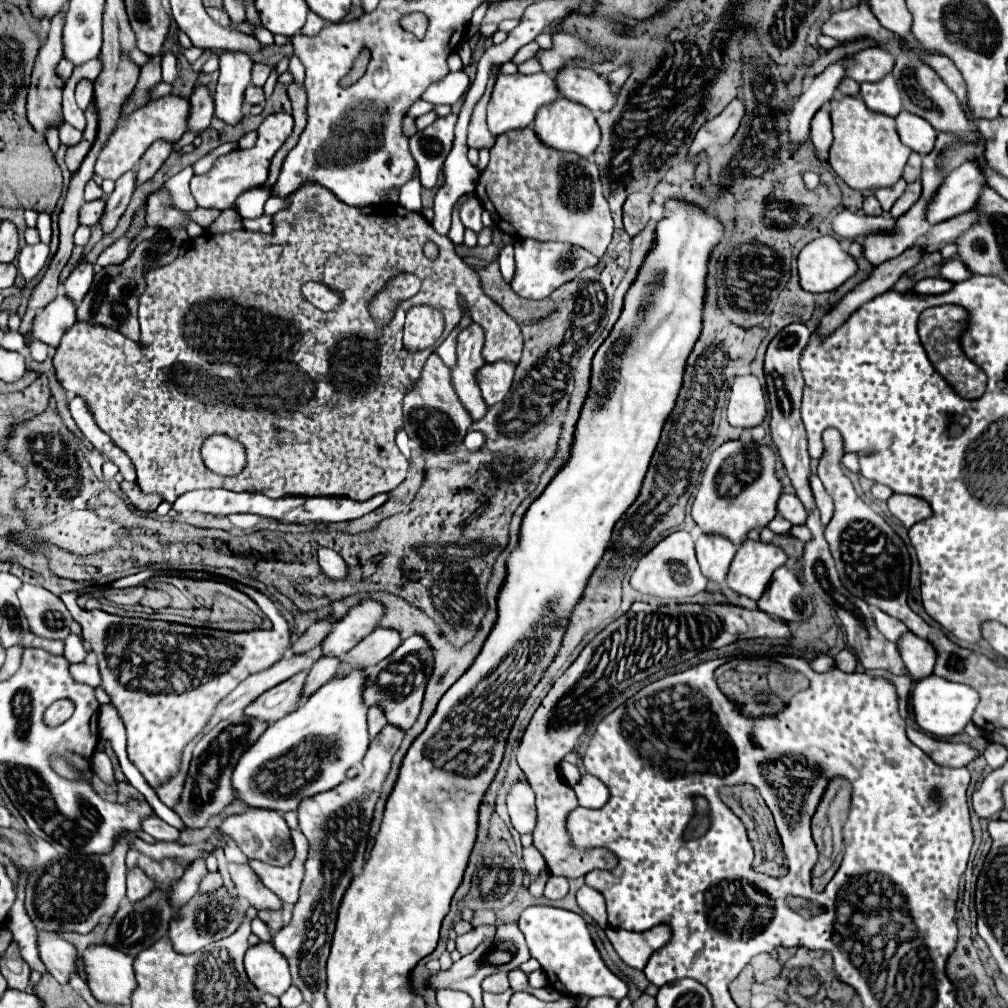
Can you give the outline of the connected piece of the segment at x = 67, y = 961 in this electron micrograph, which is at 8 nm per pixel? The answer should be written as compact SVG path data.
M39 936L37 946L39 958L43 960L47 972L61 984L69 982L69 976L77 972L77 950L73 948L73 944L59 936Z

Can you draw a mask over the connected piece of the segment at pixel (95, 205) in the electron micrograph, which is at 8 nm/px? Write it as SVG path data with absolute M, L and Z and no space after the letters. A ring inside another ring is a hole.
M105 198L97 202L85 202L79 210L79 224L95 224L101 220L101 212L105 208Z

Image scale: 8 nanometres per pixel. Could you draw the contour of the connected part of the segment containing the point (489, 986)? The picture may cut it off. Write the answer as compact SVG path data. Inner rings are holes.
M493 974L493 976L487 976L483 980L483 992L503 992L509 988L509 982L507 982L507 974Z

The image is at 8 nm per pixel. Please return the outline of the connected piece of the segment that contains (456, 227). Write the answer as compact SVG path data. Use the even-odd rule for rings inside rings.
M469 194L467 196L463 196L459 202L457 202L457 206L455 206L455 210L453 210L453 224L451 224L451 230L449 230L449 240L455 244L455 246L459 246L459 244L463 244L463 234L465 234L465 226L461 224L461 220L459 220L459 204L461 202L465 202L469 198Z

